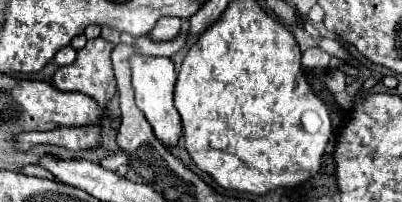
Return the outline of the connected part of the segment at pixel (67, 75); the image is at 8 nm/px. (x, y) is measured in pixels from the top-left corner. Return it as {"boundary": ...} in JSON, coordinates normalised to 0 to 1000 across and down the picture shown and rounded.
{"boundary":[[[239,188],[239,198],[219,198],[214,228],[194,257],[189,297],[174,327],[144,337],[134,366],[134,426],[144,446],[159,455],[204,455],[229,475],[249,525],[264,525],[269,495],[284,475],[289,455],[289,396],[284,396],[284,356],[279,356],[279,307],[274,307],[274,248],[284,228],[274,208],[264,208],[259,188]]]}

